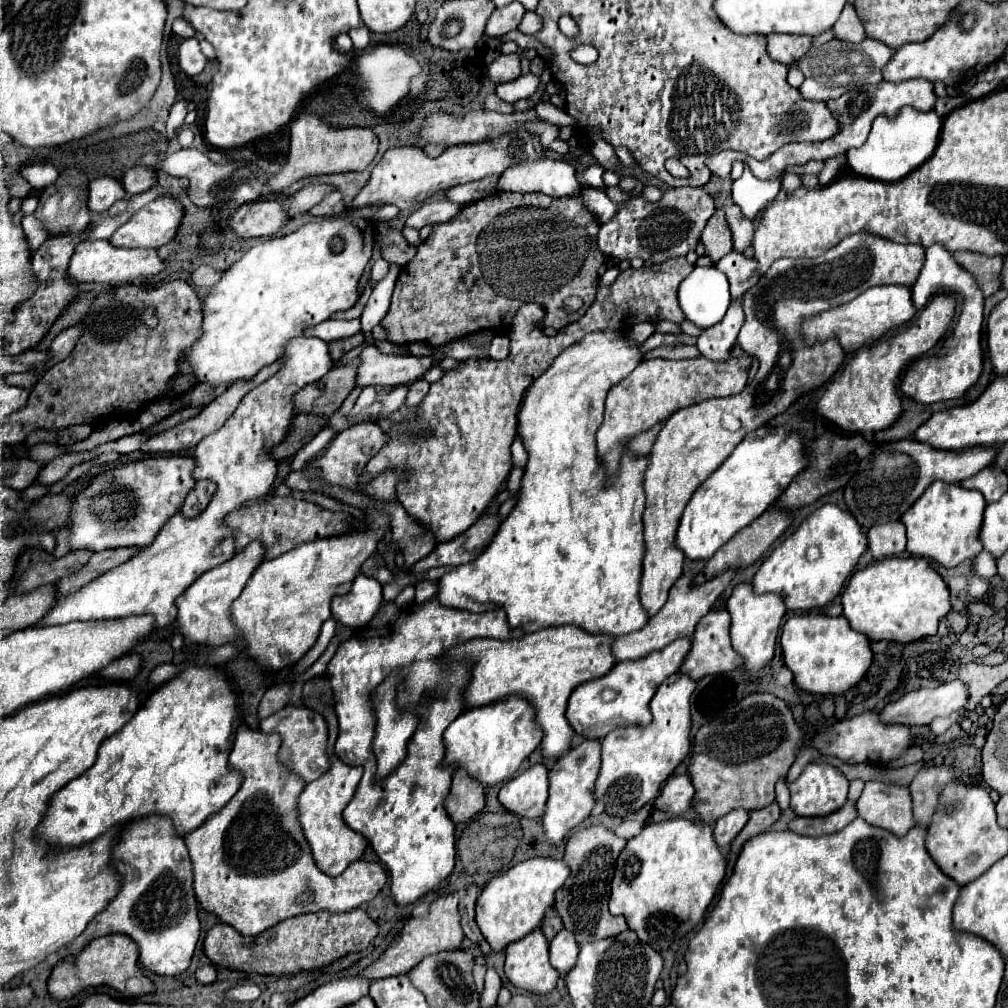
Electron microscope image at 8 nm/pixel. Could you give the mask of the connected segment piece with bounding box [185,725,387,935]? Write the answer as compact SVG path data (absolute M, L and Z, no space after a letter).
M241 725L229 755L229 767L243 775L243 783L219 813L211 815L199 829L185 837L193 865L193 891L199 905L205 911L215 913L223 923L235 927L241 935L259 935L279 921L303 913L315 913L321 909L349 911L353 907L361 907L363 903L369 903L387 881L387 873L381 863L367 863L363 859L353 861L339 877L329 877L315 867L307 841L303 841L303 833L295 821L295 801L305 783L279 765L277 751L279 737L275 733L251 731Z

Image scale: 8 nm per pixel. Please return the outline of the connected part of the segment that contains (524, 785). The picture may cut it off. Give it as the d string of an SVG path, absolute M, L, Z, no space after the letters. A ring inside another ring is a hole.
M533 765L511 781L503 783L499 791L501 805L521 817L541 817L547 801L547 769Z

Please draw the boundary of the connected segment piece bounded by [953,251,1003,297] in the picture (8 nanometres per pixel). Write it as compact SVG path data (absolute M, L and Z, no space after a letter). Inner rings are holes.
M957 251L953 253L953 259L973 275L985 297L993 295L999 289L999 273L1003 267L1003 257L987 257L971 251Z

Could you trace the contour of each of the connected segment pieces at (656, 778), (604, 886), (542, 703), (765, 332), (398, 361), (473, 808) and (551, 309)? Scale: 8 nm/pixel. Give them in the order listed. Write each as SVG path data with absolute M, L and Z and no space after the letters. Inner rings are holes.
M671 675L665 679L655 697L651 699L653 721L647 727L623 727L611 731L601 743L601 771L595 781L593 797L603 803L605 813L611 817L627 817L637 813L649 801L659 797L661 785L675 771L675 767L685 761L691 753L691 713L689 699L695 691L695 681L687 675Z
M601 825L573 833L565 845L565 861L571 867L571 875L565 881L563 889L559 889L559 893L555 895L555 909L559 911L565 927L575 935L577 943L615 937L627 929L625 917L615 917L607 909L615 861L625 845L625 839L617 837L613 831Z
M561 625L529 633L521 639L463 641L455 645L455 649L447 649L439 657L439 663L467 663L471 667L471 679L463 691L463 711L491 705L511 695L527 699L535 709L535 721L543 731L541 757L559 759L571 749L573 739L573 727L565 717L569 695L583 681L603 677L613 669L611 655L607 653L611 641L613 637L587 637L587 633L575 625Z
M857 233L845 237L815 259L777 259L769 271L759 277L757 285L743 295L745 323L737 335L737 343L745 353L759 359L755 379L737 395L713 397L673 413L663 423L647 455L649 465L643 479L647 497L643 511L645 557L639 589L641 605L647 615L655 615L665 605L669 589L683 575L685 555L671 545L671 537L675 537L679 513L683 513L683 505L687 505L691 493L729 457L749 431L763 427L775 415L783 413L805 391L827 383L841 367L845 353L837 337L807 345L801 333L803 319L849 303L875 285L913 285L923 267L923 257L925 249L919 245L901 245L871 233Z
M367 345L359 353L357 367L357 387L399 387L409 385L425 375L433 365L433 355L415 357L415 355L383 355L375 345Z
M453 773L451 789L445 799L445 809L455 825L465 823L473 819L481 809L485 807L485 793L479 791L479 785L475 785L467 773Z
M495 191L485 199L465 205L455 221L431 227L429 237L417 245L415 259L401 267L393 301L381 327L387 331L387 339L397 345L427 343L429 347L441 347L477 331L509 335L517 309L525 303L537 303L545 309L541 327L553 327L559 331L581 319L595 301L599 285L597 269L605 259L597 253L599 249L595 249L597 231L599 223L583 209L581 195L553 199L543 193ZM573 295L583 299L583 307L577 313L567 313L563 301Z

